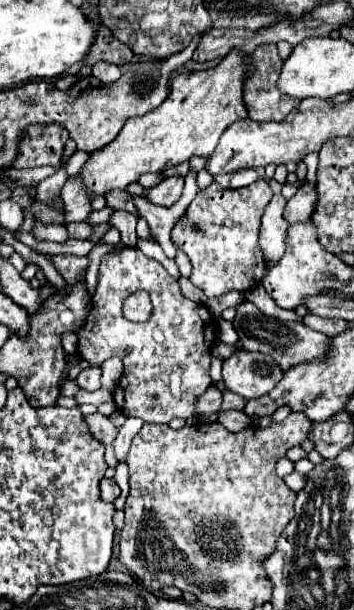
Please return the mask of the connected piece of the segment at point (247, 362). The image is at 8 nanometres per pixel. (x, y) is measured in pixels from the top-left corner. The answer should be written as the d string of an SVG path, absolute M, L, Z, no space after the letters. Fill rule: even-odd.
M239 348L233 352L233 356L223 360L225 388L247 400L271 392L281 376L281 368L267 354Z

